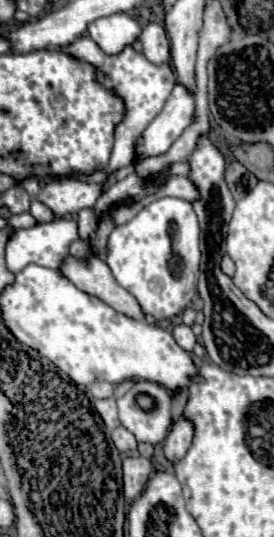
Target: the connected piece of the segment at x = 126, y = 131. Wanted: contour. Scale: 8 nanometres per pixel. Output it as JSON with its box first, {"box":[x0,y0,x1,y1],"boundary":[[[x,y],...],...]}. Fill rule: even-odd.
{"box":[60,36,176,170],"boundary":[[[80,36],[78,40],[74,40],[66,46],[60,46],[60,50],[68,56],[74,56],[82,62],[92,64],[98,84],[112,90],[118,98],[122,98],[124,118],[122,118],[122,122],[118,122],[118,126],[114,130],[114,148],[112,148],[112,154],[110,154],[108,170],[116,170],[116,168],[134,164],[136,142],[138,142],[140,134],[154,120],[154,116],[160,114],[166,98],[170,96],[170,92],[176,84],[176,74],[174,74],[172,66],[170,64],[152,64],[150,60],[146,60],[146,56],[142,52],[136,52],[132,46],[126,46],[120,54],[110,56],[110,54],[102,52],[90,36]]]}

